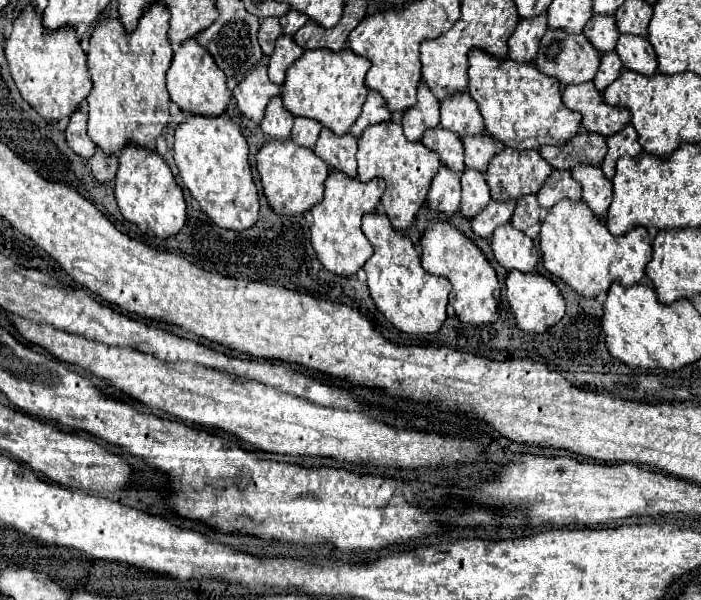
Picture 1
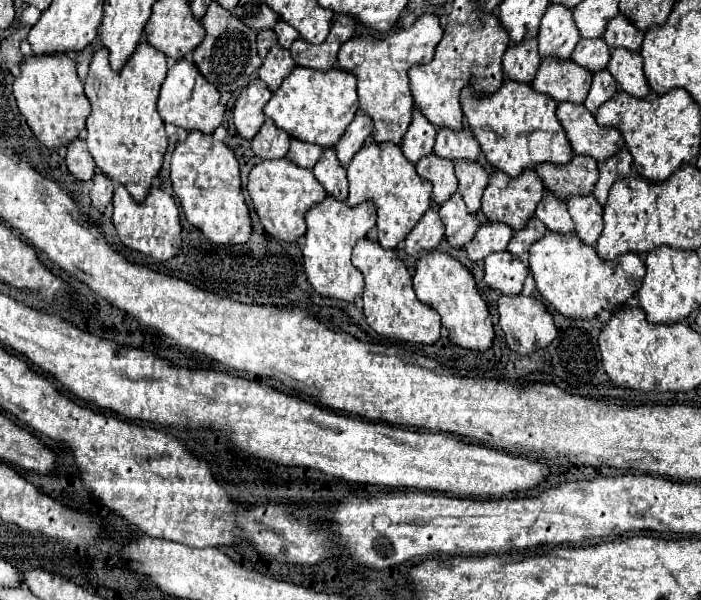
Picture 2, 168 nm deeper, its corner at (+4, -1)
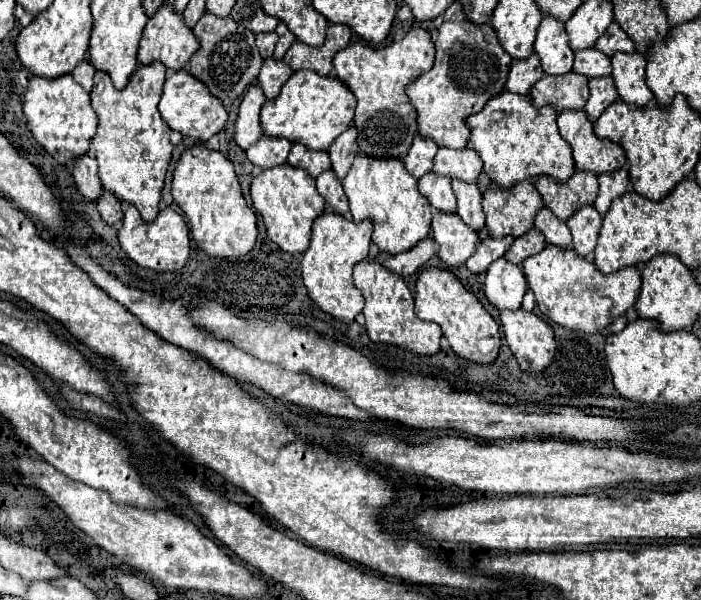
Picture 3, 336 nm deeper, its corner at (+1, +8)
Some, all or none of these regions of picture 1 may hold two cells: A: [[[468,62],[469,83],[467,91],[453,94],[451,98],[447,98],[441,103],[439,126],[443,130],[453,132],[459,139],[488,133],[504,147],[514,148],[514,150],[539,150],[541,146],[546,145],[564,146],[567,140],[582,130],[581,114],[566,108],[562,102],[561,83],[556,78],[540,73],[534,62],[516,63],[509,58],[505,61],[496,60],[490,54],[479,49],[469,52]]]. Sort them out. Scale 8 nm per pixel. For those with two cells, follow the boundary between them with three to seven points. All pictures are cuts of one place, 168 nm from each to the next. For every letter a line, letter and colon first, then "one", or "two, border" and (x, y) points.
A: two, border (467, 90), (475, 101), (485, 132)

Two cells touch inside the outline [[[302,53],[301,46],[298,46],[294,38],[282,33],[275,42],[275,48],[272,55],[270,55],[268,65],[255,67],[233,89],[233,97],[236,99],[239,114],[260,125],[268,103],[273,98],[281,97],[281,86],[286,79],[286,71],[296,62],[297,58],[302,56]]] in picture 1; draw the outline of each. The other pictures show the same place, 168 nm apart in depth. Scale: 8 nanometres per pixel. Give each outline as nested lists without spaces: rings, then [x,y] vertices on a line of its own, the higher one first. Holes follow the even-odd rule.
[[[282,33],[275,42],[274,51],[267,65],[269,80],[281,87],[286,79],[286,71],[302,53],[301,46],[298,46],[294,38]]]
[[[257,66],[233,89],[233,97],[239,114],[260,125],[268,103],[281,97],[281,87],[269,80],[267,66]]]

